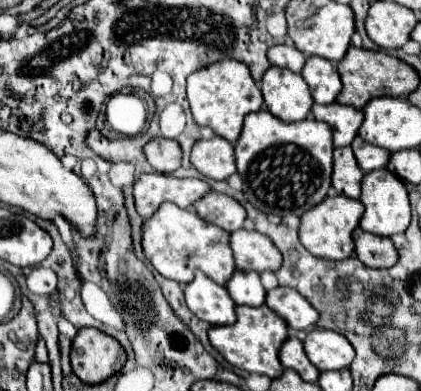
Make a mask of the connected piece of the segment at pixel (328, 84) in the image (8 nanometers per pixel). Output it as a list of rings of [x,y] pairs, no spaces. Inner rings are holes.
[[[310,57],[302,69],[302,77],[308,83],[312,97],[320,105],[330,105],[336,101],[338,93],[342,91],[340,77],[336,67],[324,57]]]

